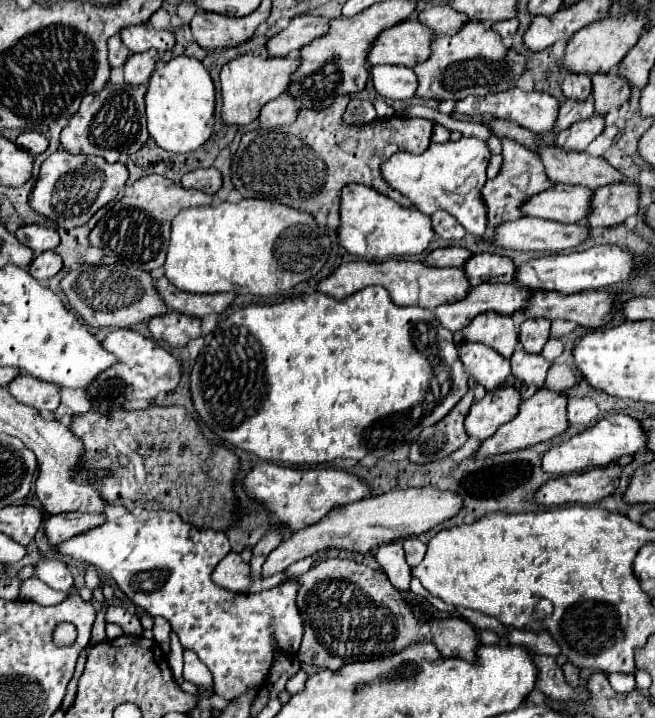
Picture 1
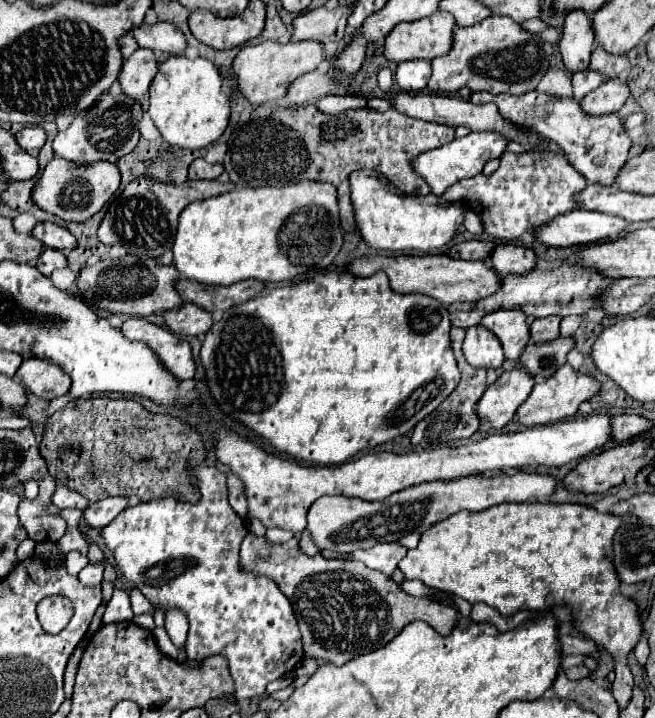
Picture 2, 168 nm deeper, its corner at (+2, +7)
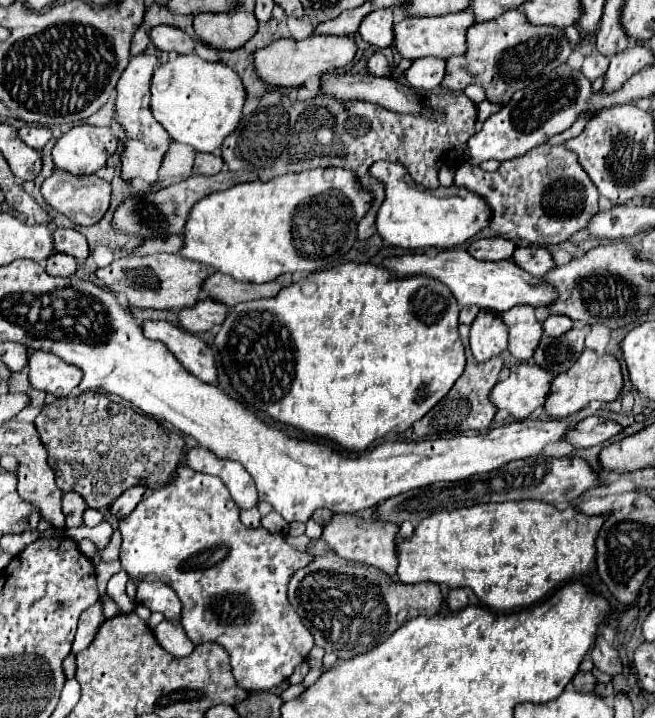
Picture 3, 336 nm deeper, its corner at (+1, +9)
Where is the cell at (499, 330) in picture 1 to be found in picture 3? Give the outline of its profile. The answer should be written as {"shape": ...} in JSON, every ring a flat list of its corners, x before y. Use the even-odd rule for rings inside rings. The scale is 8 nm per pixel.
{"shape":[[521,305,521,307,509,309,501,317,509,329,511,355,519,361,531,359,543,335,543,327,535,319,535,309,529,305]]}

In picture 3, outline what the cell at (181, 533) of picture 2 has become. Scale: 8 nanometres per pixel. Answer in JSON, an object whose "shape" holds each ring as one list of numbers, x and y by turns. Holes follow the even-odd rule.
{"shape":[[179,465,176,470,176,477,173,483,161,487,161,489,155,489,151,491,149,497,145,497,135,509,133,513,129,513,127,517,119,519,119,531,123,535,123,543,121,543,121,553,119,553,119,559,121,559,121,565,123,569,129,573,131,579,137,579,137,581,163,581,167,585,171,585,175,589,175,593,179,595,181,599,181,605,183,605,183,615,181,615,181,625,187,633,187,637,199,645,199,643,205,643,205,641,215,641,219,645,223,645,231,657,231,667,233,667,233,675,237,679,237,683,247,689,247,691,267,691,271,687,277,687,281,681,289,679,291,673,295,671,295,667,299,663,303,663,313,647,313,635,309,633,309,629,301,623,301,619,297,617,295,609,291,607,289,599,287,599,287,585,289,585,289,579,293,577,293,573,297,569,303,569,303,565,309,565,311,559,315,559,311,553,307,551,301,551,301,549,295,549,291,545,287,545,285,541,285,535,273,535,269,533,267,529,247,529,245,525,241,525,239,521,239,509,237,505,233,503,233,499,229,497,229,491,225,489,223,481,219,477,213,477,213,475,205,475,205,473,197,473,193,469,189,469,187,465]]}

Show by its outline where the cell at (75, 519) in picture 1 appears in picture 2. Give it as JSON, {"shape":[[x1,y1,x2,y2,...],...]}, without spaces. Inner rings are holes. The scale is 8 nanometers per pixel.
{"shape":[[108,497,102,499,100,503,90,503,88,509,84,509,84,523,88,527,100,529,104,525,108,525,124,507,128,505,126,497]]}

